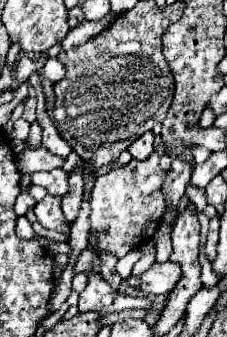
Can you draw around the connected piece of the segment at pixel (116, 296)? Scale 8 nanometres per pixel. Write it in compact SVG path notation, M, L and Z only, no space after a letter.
M88 271L86 275L88 275L88 287L80 293L80 301L78 301L80 311L98 311L106 315L132 307L150 309L150 301L146 297L128 297L114 291L96 271Z

